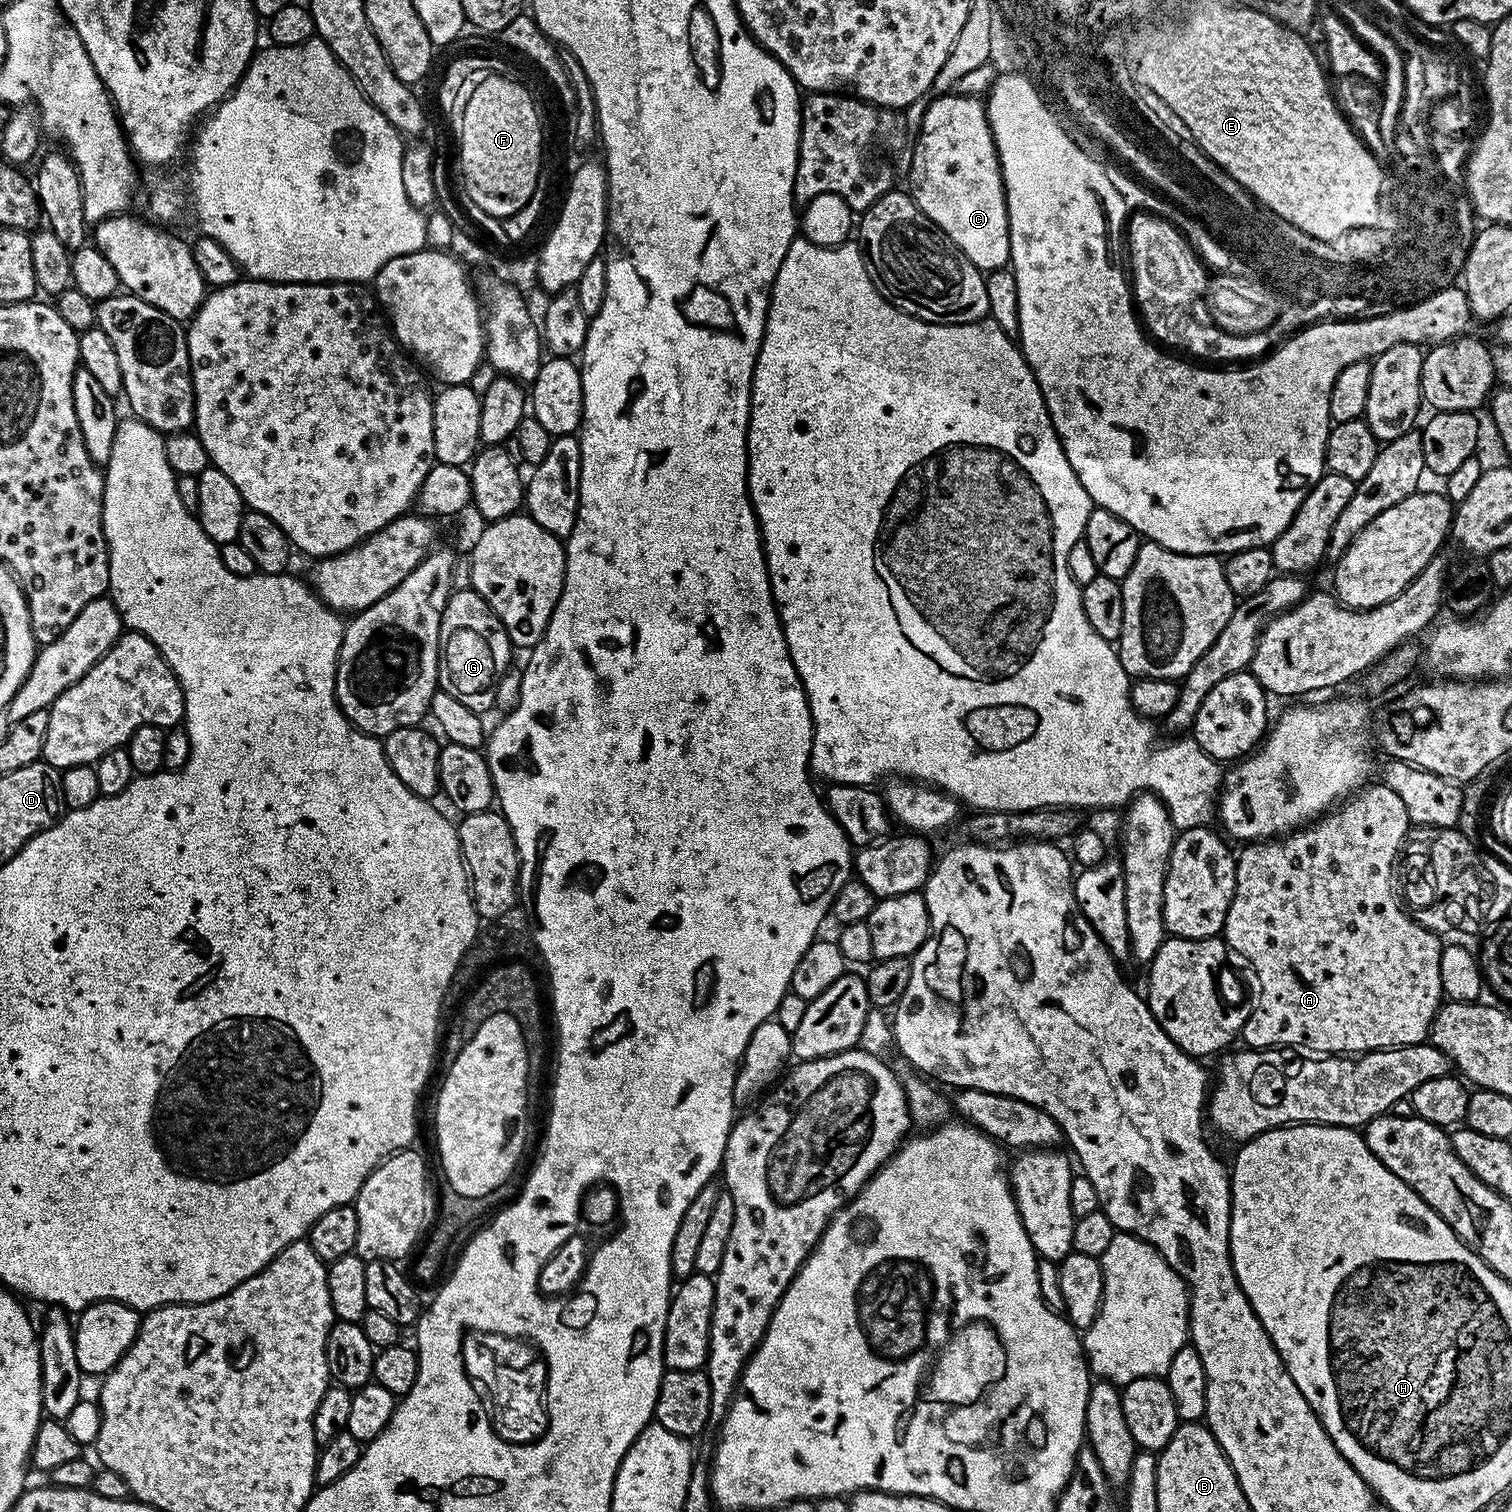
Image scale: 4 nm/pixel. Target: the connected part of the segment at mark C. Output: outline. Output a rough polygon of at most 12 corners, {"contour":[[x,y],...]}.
{"contour":[[985,101],[925,107],[910,195],[987,274],[1010,261]]}

